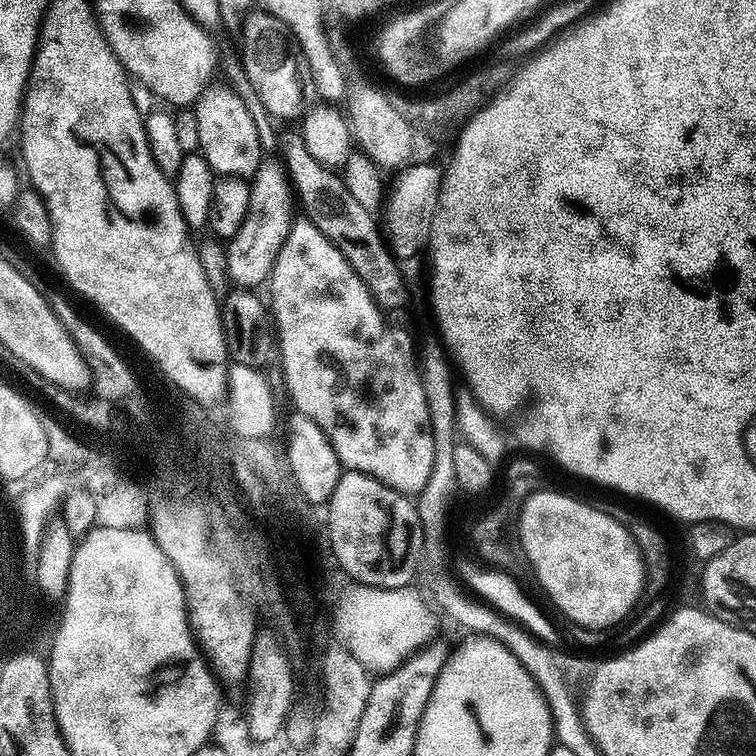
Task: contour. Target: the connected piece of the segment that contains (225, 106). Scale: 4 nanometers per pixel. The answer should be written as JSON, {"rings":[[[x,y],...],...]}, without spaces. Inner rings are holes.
{"rings":[[[212,90],[195,105],[195,112],[196,132],[201,136],[199,151],[217,177],[255,176],[260,169],[261,160],[265,159],[266,152],[260,145],[260,128],[256,125],[251,110],[234,93],[216,93]]]}

